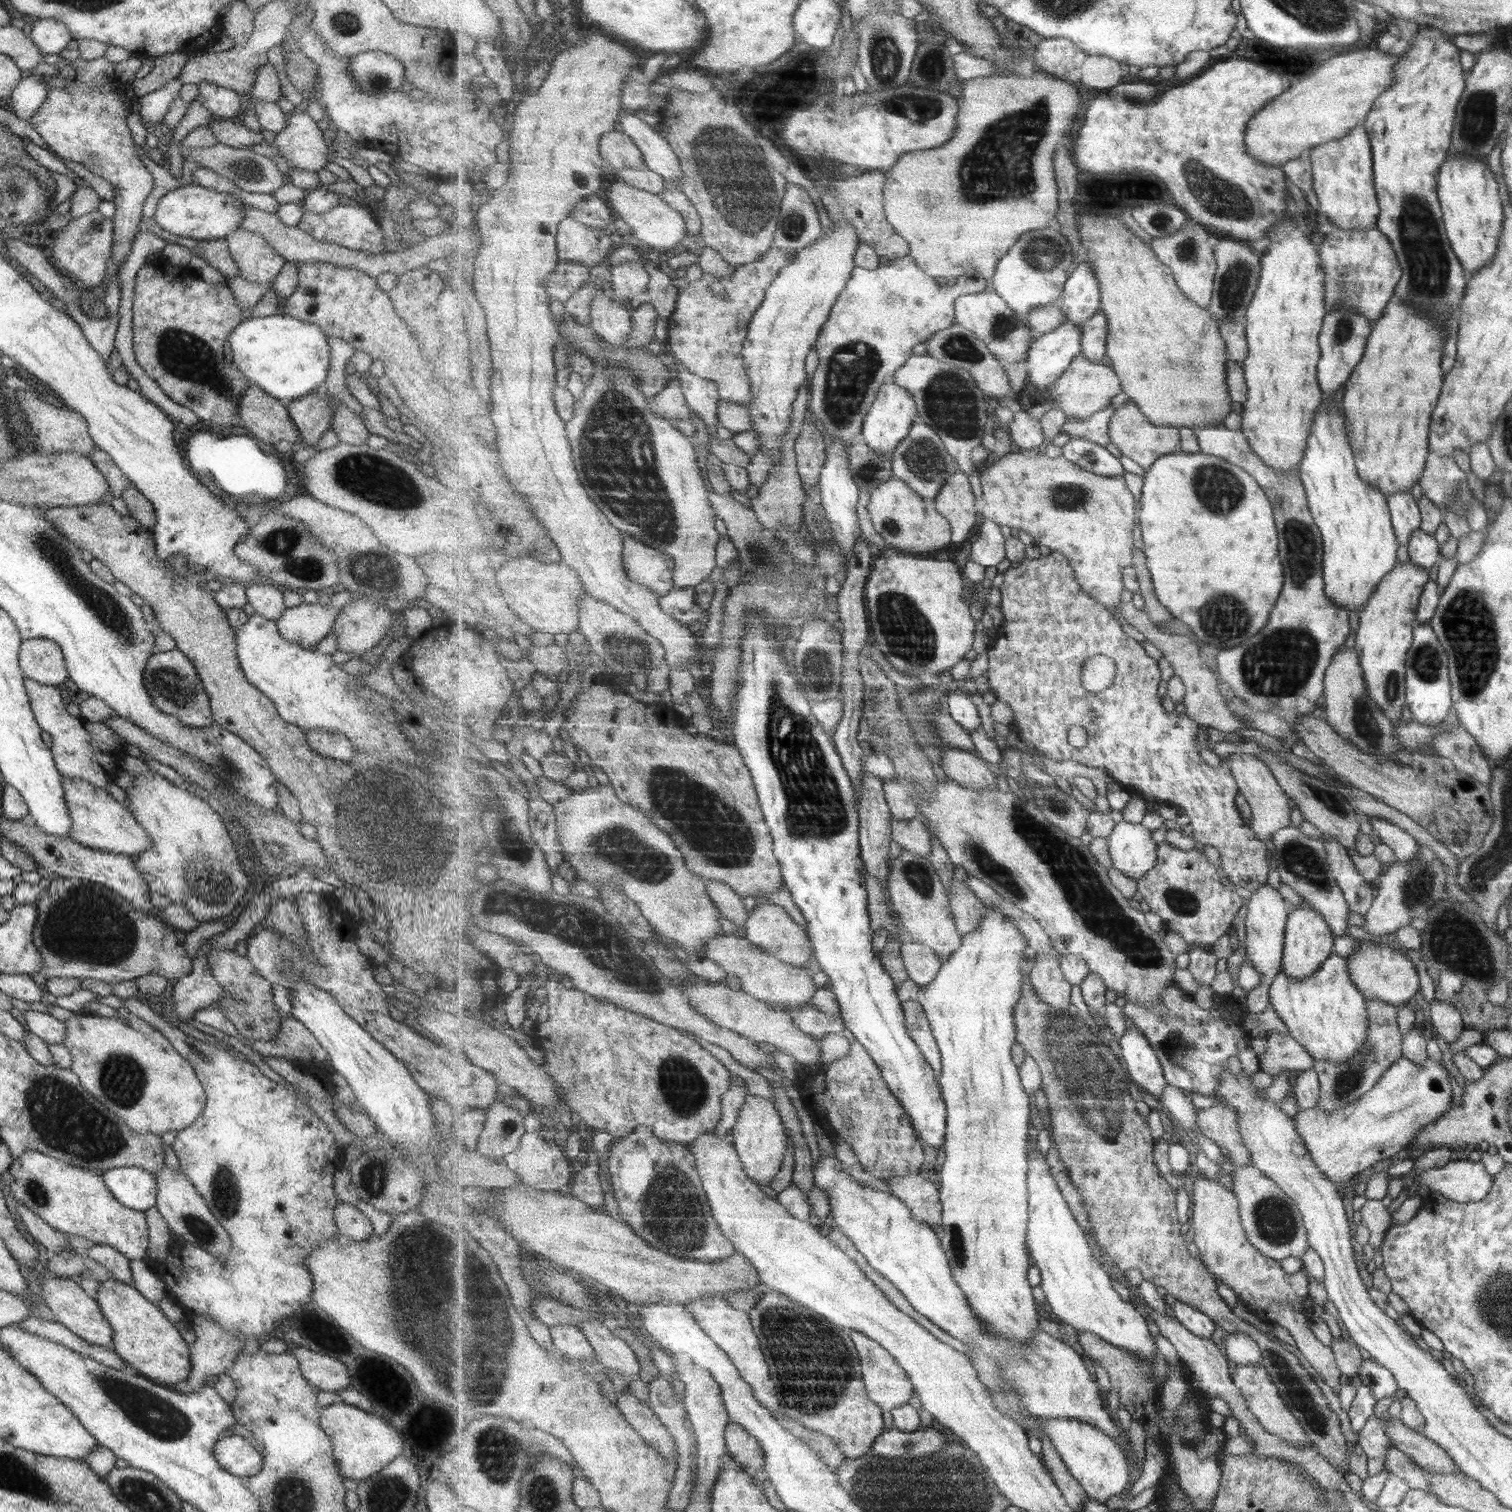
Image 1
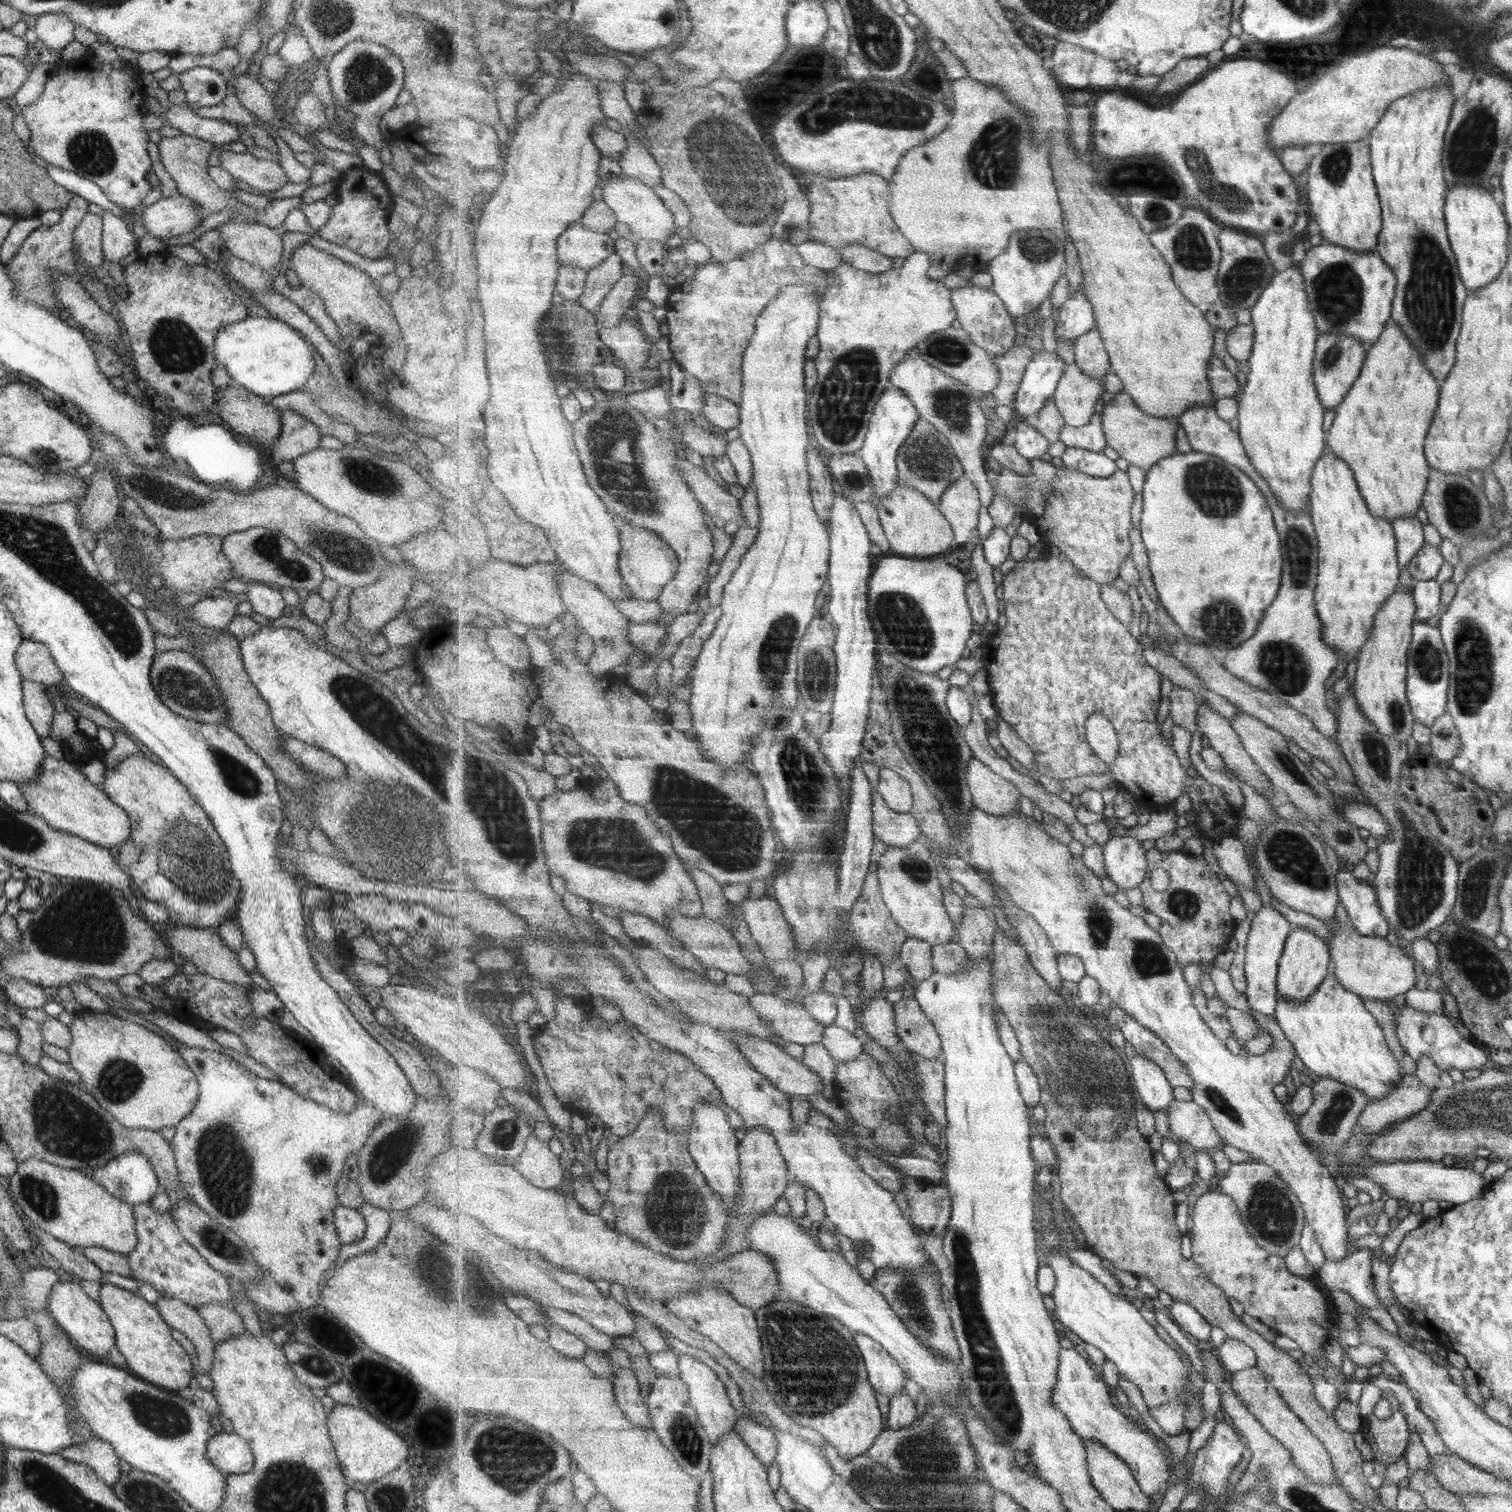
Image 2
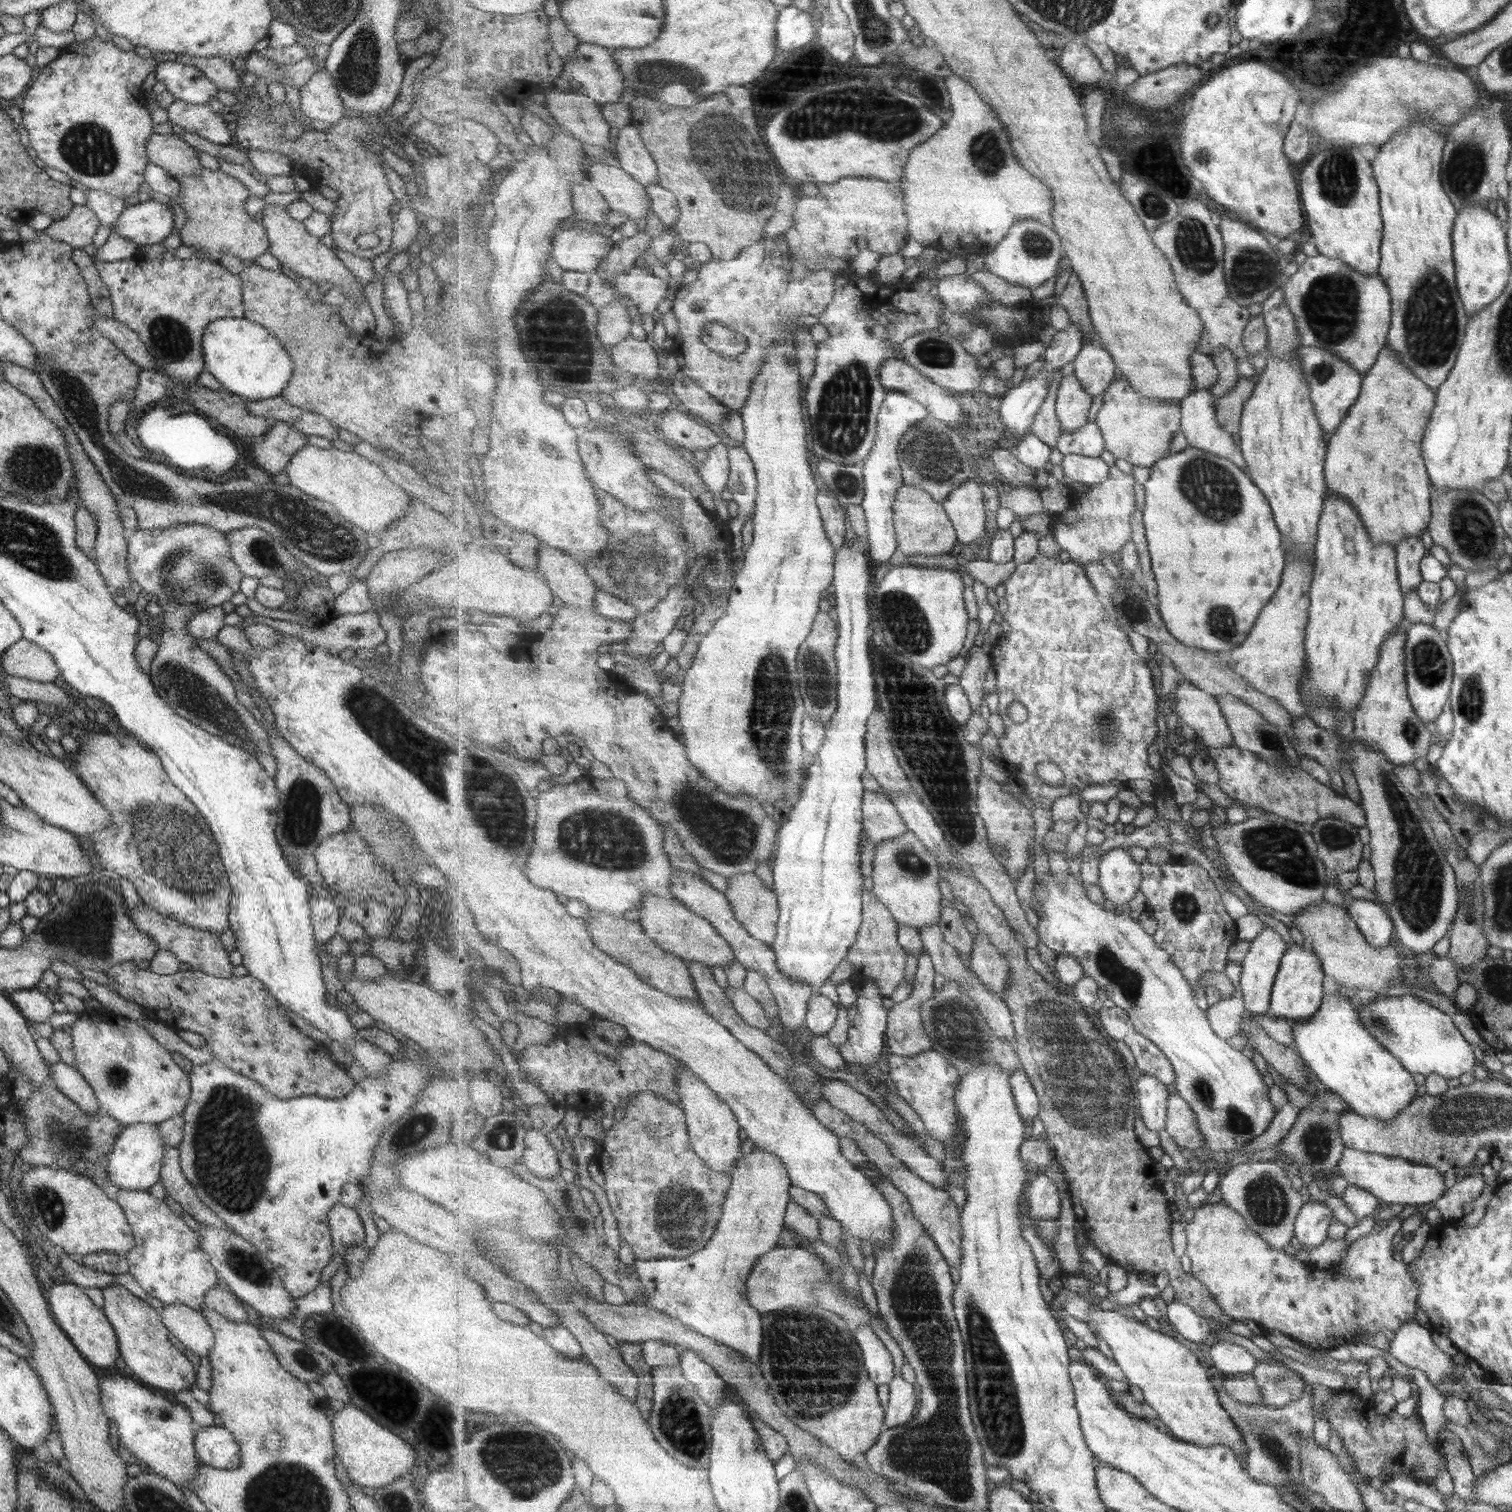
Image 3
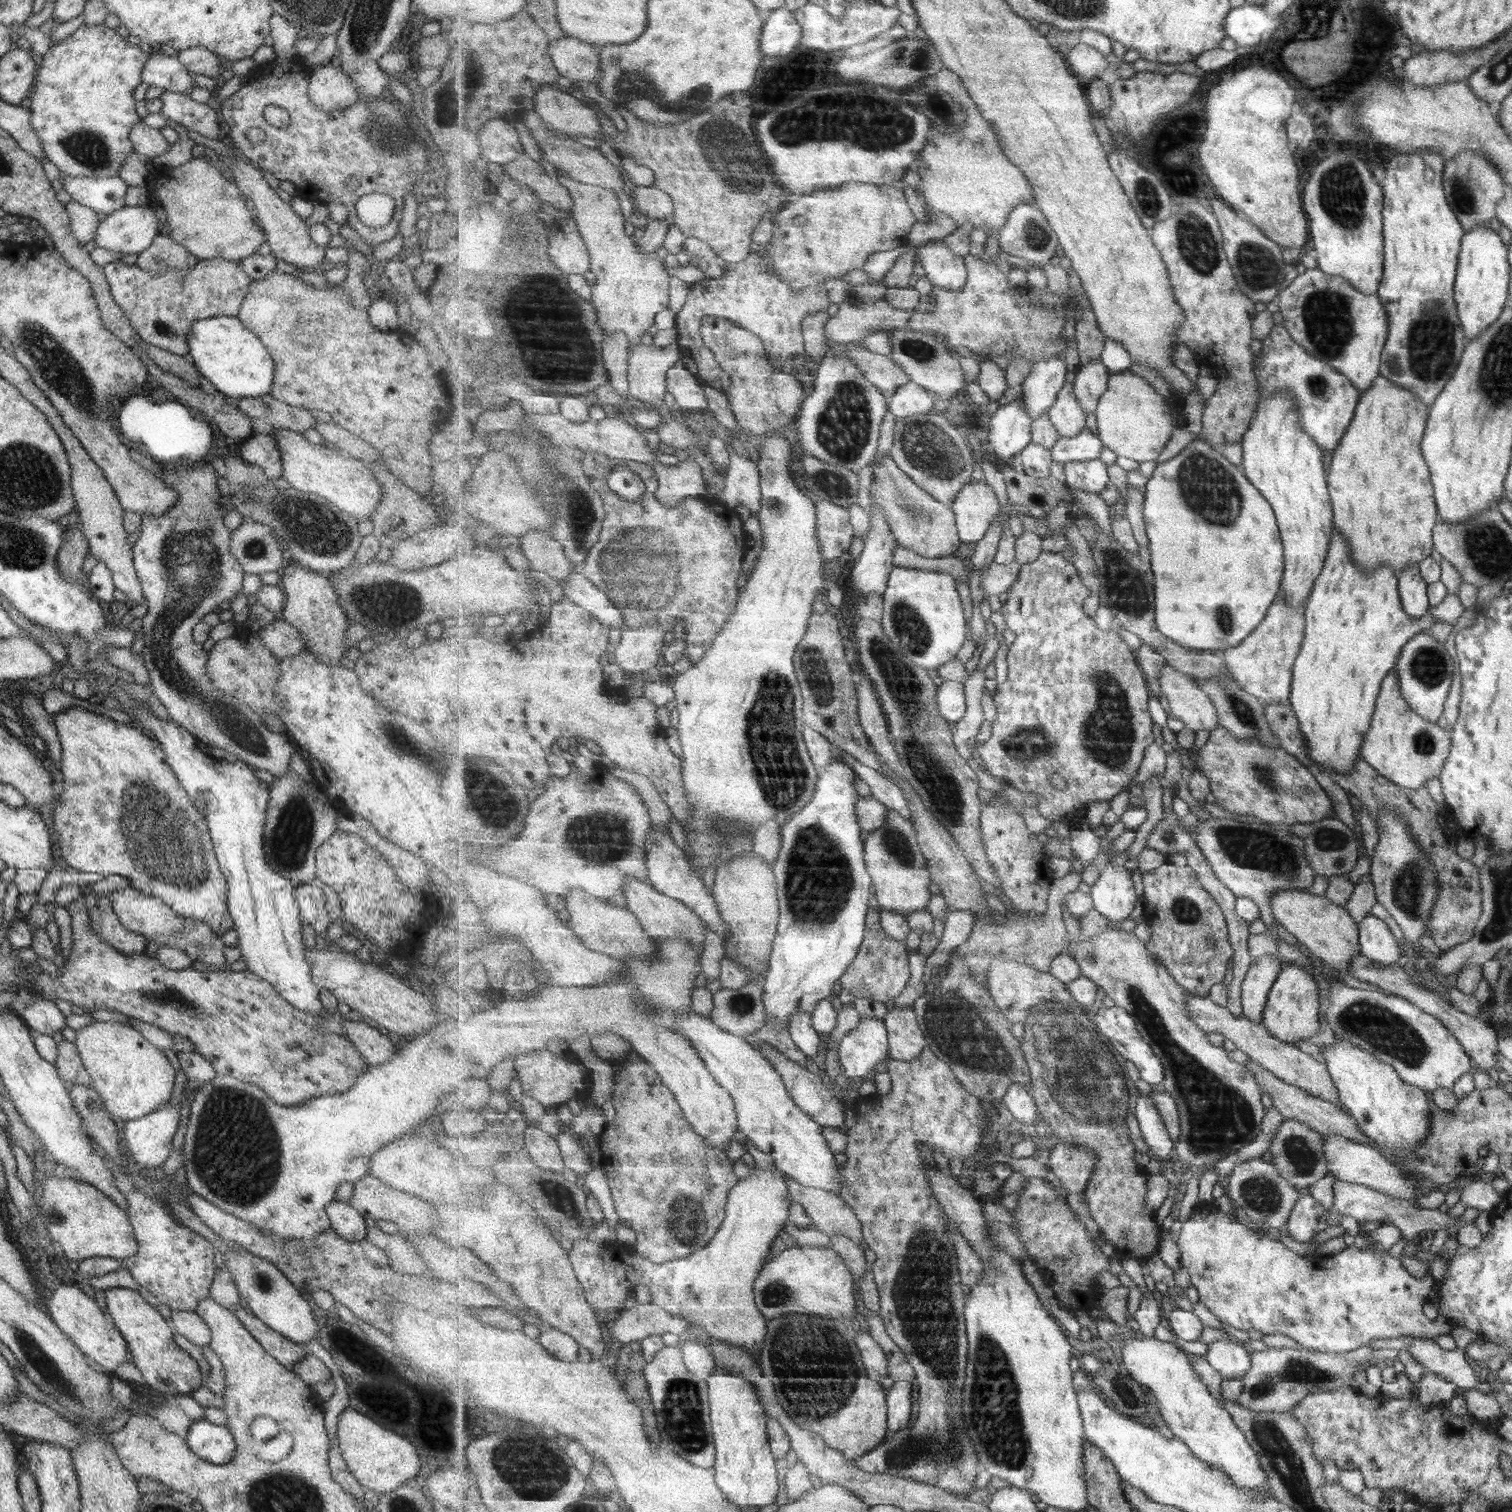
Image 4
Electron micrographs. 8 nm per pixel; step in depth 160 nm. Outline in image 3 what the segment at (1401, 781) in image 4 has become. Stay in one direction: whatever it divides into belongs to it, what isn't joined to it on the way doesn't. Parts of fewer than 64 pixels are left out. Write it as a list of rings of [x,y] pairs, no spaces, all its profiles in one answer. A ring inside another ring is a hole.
[[[1403,619],[1381,643],[1378,659],[1368,676],[1369,682],[1366,684],[1363,698],[1359,700],[1351,716],[1354,738],[1365,746],[1374,746],[1376,750],[1380,750],[1395,767],[1411,765],[1415,758],[1425,758],[1427,748],[1435,738],[1413,712],[1406,695],[1403,646],[1406,640],[1405,631],[1411,625],[1407,619]]]

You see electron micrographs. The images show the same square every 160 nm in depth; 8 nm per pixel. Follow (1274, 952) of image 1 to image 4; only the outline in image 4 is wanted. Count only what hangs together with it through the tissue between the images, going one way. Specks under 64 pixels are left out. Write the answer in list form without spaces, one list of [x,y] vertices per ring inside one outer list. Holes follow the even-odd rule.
[[[1262,954],[1259,958],[1248,959],[1245,981],[1242,985],[1242,1005],[1244,1017],[1251,1022],[1263,1020],[1264,1005],[1267,1004],[1269,990],[1283,968],[1273,954]]]

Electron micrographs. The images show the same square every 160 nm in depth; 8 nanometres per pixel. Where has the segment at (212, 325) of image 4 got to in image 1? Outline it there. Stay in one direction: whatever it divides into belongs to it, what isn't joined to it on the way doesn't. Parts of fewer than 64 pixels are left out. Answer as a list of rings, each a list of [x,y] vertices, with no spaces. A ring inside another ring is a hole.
[[[287,314],[249,317],[227,335],[232,364],[245,379],[277,400],[293,401],[322,387],[329,365],[327,337],[310,322]]]

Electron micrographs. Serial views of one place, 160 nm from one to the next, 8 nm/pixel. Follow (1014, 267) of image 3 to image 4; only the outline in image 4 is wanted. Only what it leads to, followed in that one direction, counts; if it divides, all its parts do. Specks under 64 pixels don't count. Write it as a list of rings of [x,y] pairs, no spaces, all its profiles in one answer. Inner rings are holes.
[[[1029,203],[1017,205],[1009,215],[1004,228],[999,231],[999,235],[999,246],[1004,252],[1011,256],[1024,258],[1028,260],[1028,264],[1031,264],[1032,267],[1029,267],[1028,270],[1023,269],[1028,274],[1027,286],[1036,289],[1047,289],[1047,276],[1039,266],[1049,262],[1055,256],[1060,239],[1056,230],[1052,227],[1052,223],[1048,221],[1041,209],[1037,205]]]

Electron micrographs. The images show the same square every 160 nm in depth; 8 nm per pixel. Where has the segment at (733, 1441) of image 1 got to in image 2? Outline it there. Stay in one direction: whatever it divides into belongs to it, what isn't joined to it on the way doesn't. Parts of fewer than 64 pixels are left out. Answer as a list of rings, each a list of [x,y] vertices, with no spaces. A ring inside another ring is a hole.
[[[741,1417],[733,1431],[741,1435],[745,1444],[753,1449],[765,1468],[776,1462],[778,1442],[776,1434],[771,1429],[767,1429],[753,1419]]]

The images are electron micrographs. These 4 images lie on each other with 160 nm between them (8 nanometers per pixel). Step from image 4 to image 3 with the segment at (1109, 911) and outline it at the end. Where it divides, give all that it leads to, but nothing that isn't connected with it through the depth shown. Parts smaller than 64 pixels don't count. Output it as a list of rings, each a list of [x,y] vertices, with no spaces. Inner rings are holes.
[[[1124,847],[1115,848],[1103,856],[1100,862],[1099,886],[1113,905],[1128,904],[1140,891],[1144,876],[1141,866]]]

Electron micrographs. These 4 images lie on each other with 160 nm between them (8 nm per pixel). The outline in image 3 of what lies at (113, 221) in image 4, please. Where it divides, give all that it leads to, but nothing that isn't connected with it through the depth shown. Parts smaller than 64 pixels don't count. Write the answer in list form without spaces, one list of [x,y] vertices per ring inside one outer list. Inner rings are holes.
[[[131,200],[116,218],[111,231],[138,247],[161,243],[169,233],[175,232],[170,204]]]

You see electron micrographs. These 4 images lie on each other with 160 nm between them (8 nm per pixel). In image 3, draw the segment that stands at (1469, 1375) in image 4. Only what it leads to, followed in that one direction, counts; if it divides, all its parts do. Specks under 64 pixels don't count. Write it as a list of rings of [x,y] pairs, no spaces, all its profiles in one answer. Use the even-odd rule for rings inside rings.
[[[1415,1320],[1403,1323],[1394,1334],[1395,1337],[1389,1341],[1388,1349],[1384,1352],[1399,1363],[1425,1373],[1433,1386],[1439,1385],[1445,1377],[1455,1377],[1452,1365],[1454,1359],[1438,1350],[1429,1331]]]

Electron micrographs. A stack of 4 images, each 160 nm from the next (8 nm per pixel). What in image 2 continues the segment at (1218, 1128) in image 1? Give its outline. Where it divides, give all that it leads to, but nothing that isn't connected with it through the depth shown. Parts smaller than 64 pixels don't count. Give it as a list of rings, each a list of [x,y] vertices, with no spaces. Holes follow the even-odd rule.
[[[1174,1100],[1169,1108],[1170,1131],[1184,1141],[1186,1149],[1209,1150],[1224,1146],[1207,1111],[1195,1101]]]

